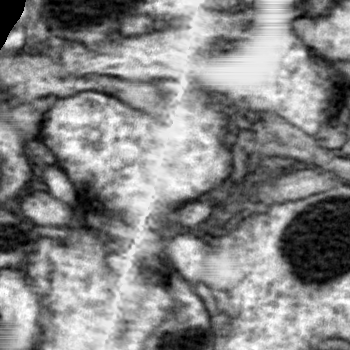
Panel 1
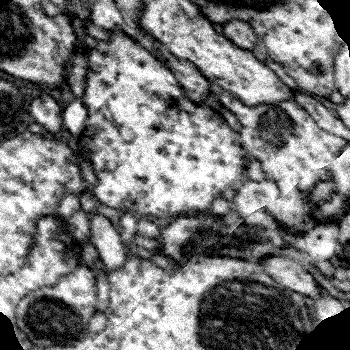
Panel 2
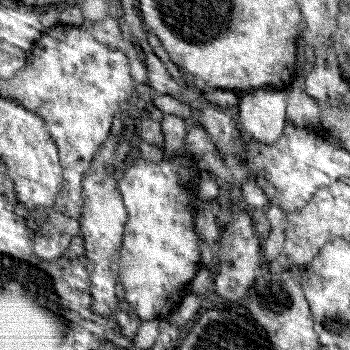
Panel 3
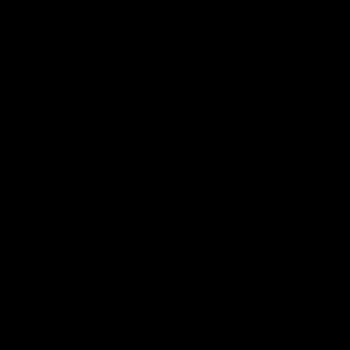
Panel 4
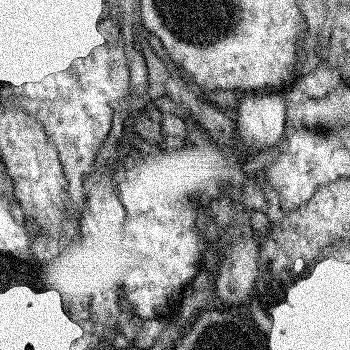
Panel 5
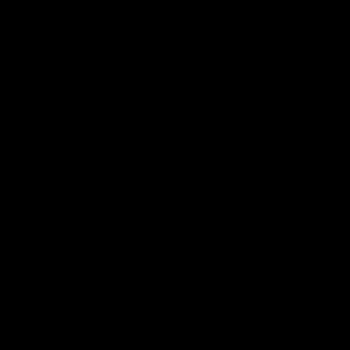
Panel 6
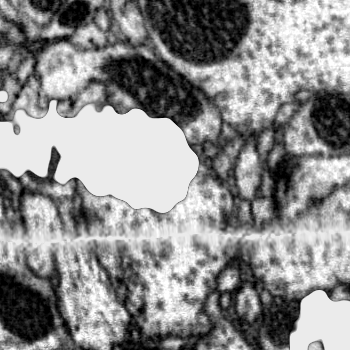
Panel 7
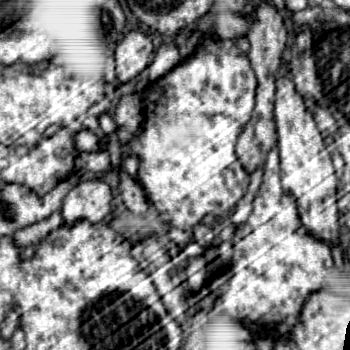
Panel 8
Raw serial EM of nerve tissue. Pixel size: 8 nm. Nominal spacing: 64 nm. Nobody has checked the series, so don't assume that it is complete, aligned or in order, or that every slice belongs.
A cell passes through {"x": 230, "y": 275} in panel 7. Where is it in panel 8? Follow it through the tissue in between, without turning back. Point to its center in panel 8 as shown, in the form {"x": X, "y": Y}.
{"x": 166, "y": 58}

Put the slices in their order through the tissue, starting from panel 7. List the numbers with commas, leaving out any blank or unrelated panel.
7, 2, 1, 8, 5, 3

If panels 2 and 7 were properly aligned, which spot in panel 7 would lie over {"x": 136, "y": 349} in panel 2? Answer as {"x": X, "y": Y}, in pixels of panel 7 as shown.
{"x": 304, "y": 50}

